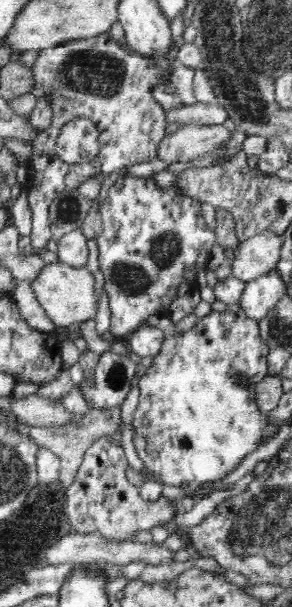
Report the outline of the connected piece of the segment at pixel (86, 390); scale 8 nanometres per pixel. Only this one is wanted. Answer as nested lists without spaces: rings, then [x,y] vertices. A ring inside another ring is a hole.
[[[102,352],[94,371],[94,382],[90,386],[85,382],[85,376],[80,368],[80,363],[74,363],[70,367],[66,367],[71,375],[70,381],[79,388],[84,399],[89,403],[90,407],[100,408],[100,410],[109,410],[116,405],[122,405],[128,393],[131,391],[130,382],[135,377],[136,365],[132,362],[128,355],[118,355],[118,353]]]

